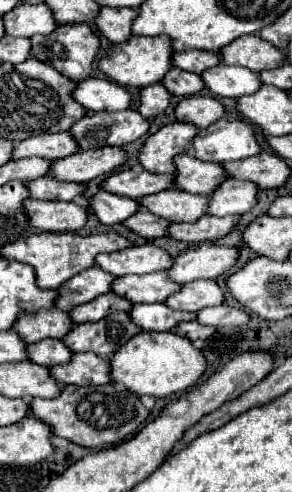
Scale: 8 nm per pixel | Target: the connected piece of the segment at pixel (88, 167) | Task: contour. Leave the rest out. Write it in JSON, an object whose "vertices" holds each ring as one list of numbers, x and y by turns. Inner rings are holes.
{"vertices":[[98,148,90,152,76,152,62,160,54,160,50,176,68,182,90,182,98,176,112,174,126,162,128,154,122,148]]}

